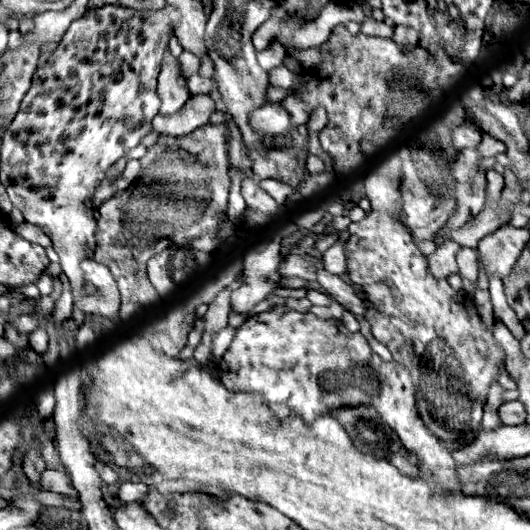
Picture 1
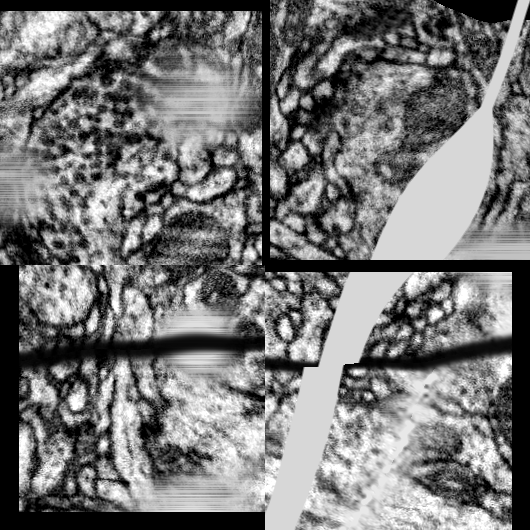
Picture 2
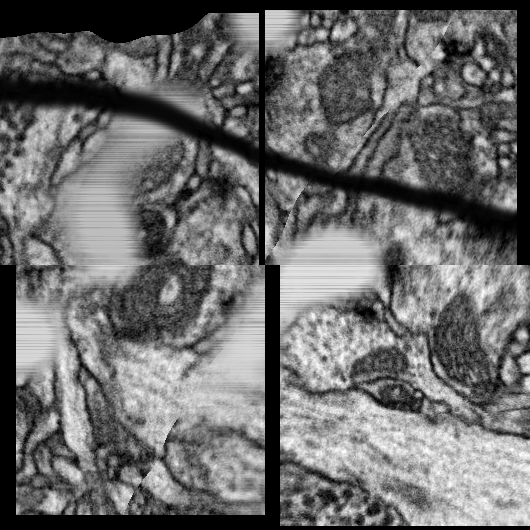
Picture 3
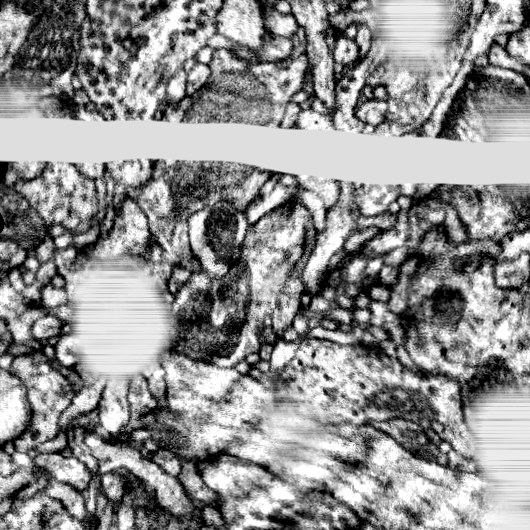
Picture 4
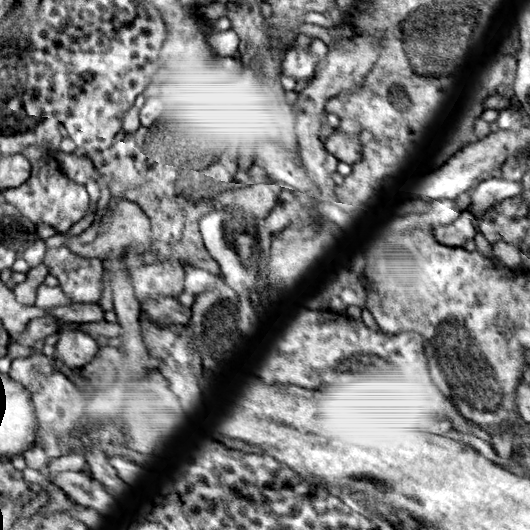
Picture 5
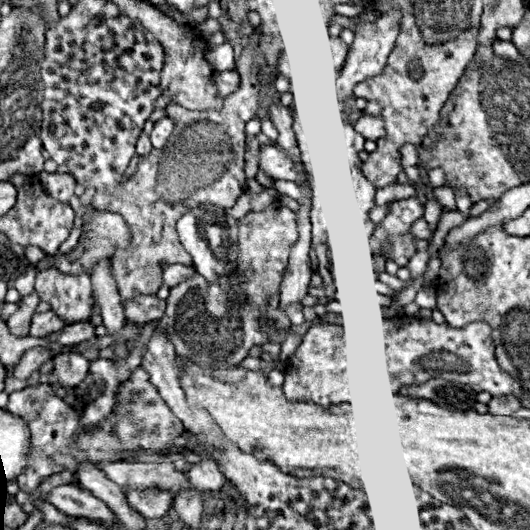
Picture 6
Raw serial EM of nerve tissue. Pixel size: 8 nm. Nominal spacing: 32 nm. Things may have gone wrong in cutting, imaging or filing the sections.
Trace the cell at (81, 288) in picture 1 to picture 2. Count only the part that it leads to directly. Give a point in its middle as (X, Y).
(105, 150)

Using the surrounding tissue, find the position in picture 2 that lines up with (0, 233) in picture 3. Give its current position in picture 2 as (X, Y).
(98, 277)

